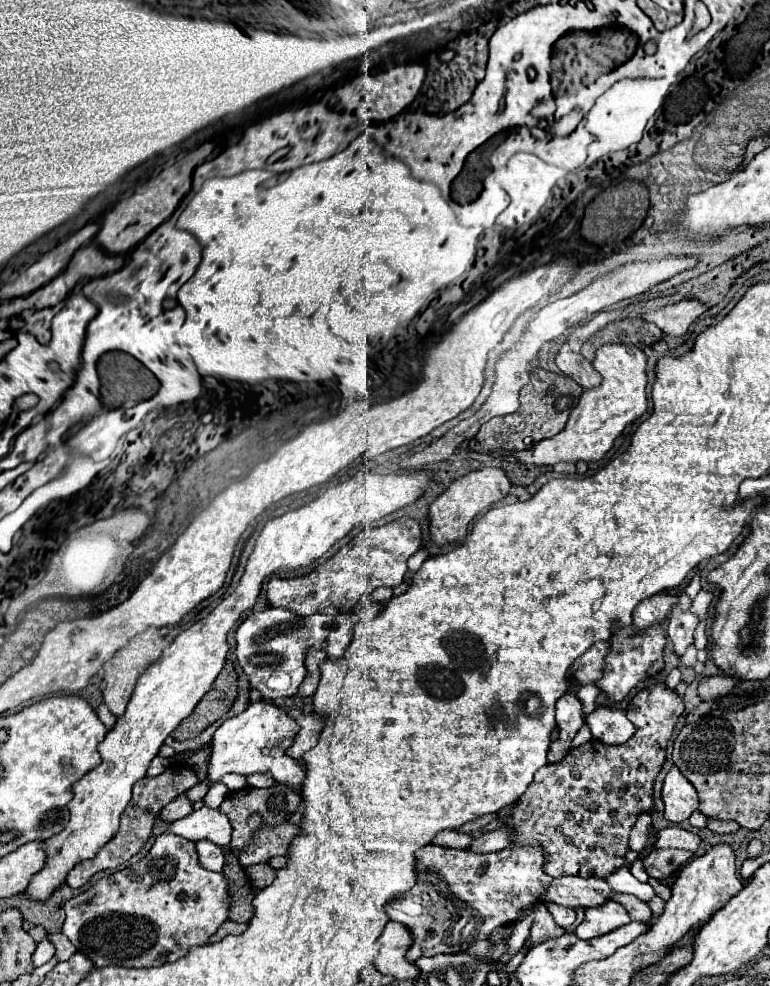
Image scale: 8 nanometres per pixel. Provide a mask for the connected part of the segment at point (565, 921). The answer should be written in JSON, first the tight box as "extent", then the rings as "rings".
{"extent":[547,904,575,928],"rings":[[[547,904],[547,910],[551,910],[553,920],[561,926],[561,928],[569,928],[575,922],[575,910],[569,910],[565,906],[557,906],[557,904]]]}

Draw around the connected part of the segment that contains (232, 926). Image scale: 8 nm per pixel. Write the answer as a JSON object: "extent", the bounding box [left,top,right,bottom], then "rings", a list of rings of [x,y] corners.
{"extent":[209,920,247,942],"rings":[[[227,920],[227,922],[223,922],[221,928],[211,936],[209,942],[219,942],[219,940],[223,940],[227,934],[241,934],[241,932],[245,932],[245,930],[247,930],[247,924],[239,924],[239,922]]]}

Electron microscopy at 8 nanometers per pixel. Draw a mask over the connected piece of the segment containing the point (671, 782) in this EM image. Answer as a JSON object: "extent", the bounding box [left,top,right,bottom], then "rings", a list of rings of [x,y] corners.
{"extent":[661,766,699,824],"rings":[[[675,766],[665,776],[661,796],[665,802],[665,818],[673,824],[687,820],[699,806],[695,788]]]}

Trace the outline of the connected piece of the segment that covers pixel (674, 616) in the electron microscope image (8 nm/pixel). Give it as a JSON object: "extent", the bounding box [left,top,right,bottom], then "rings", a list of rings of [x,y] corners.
{"extent":[667,594,699,656],"rings":[[[681,594],[679,604],[671,610],[669,624],[667,624],[667,634],[673,642],[673,652],[675,656],[683,656],[685,650],[693,644],[693,630],[697,628],[699,618],[691,614],[691,600]]]}

